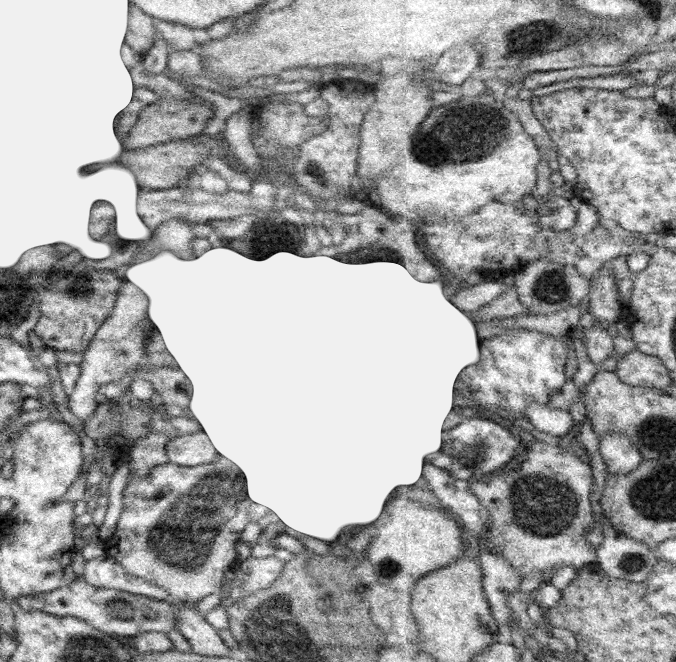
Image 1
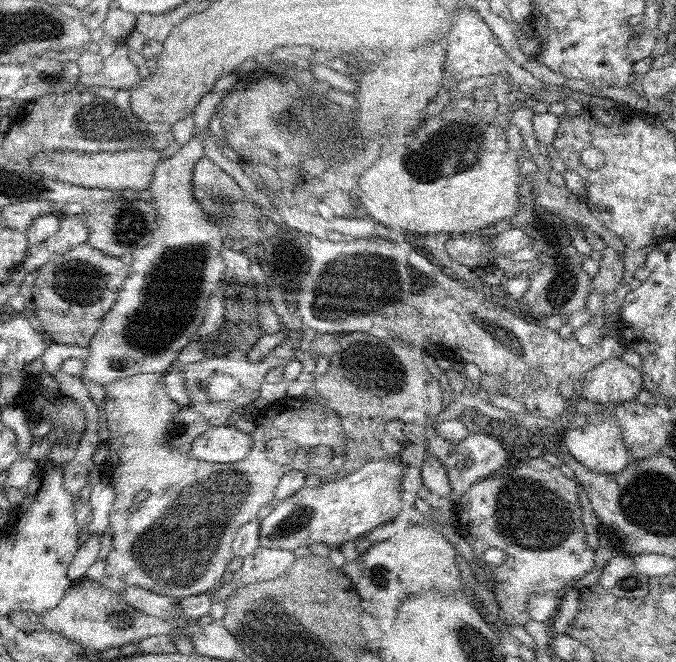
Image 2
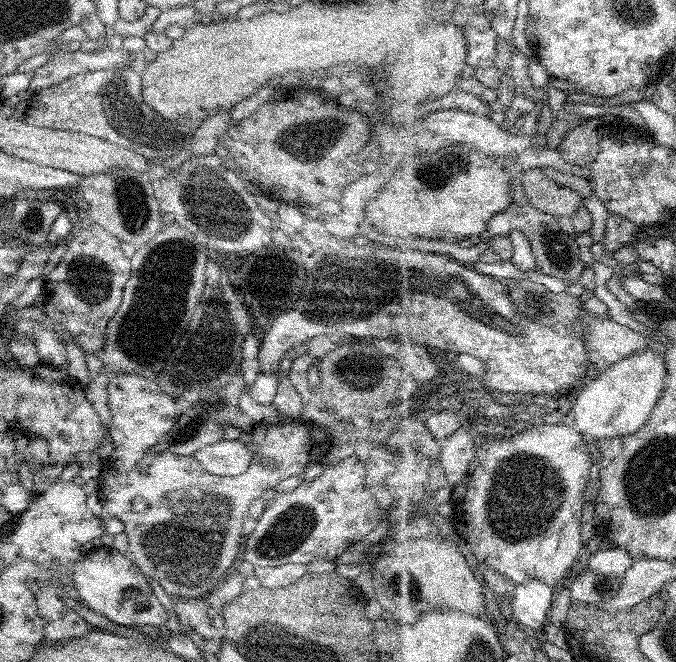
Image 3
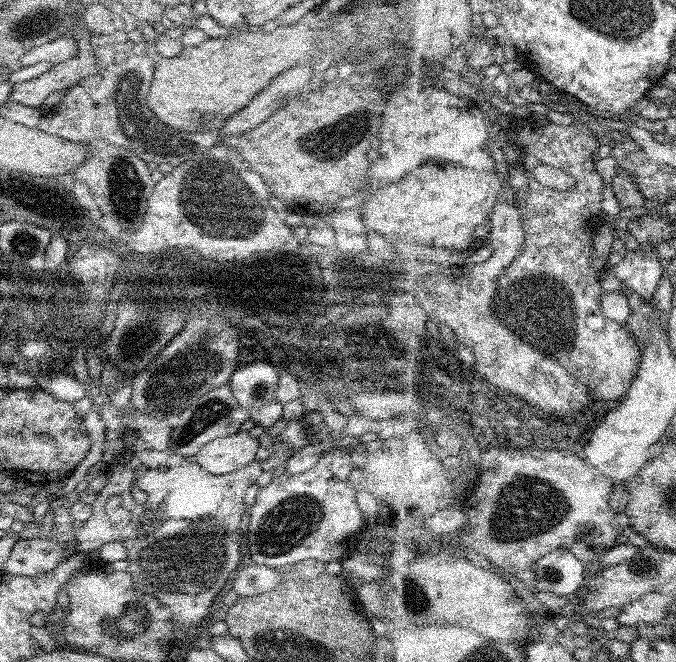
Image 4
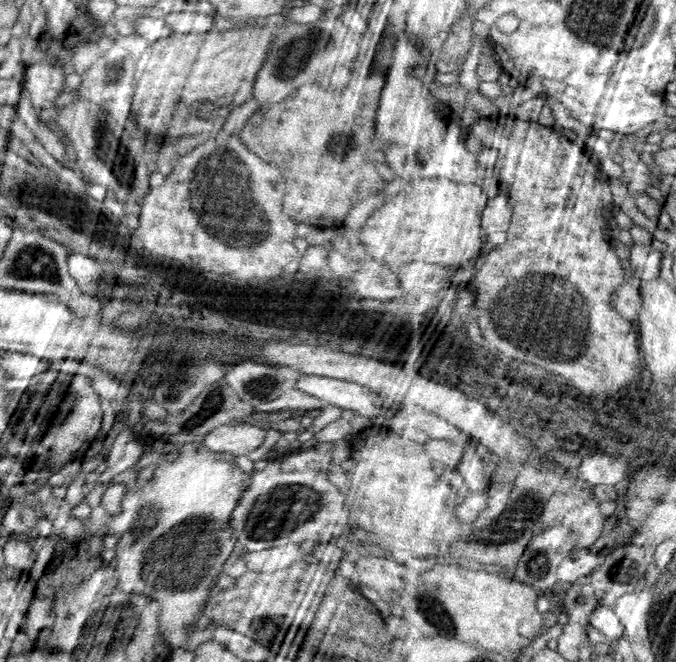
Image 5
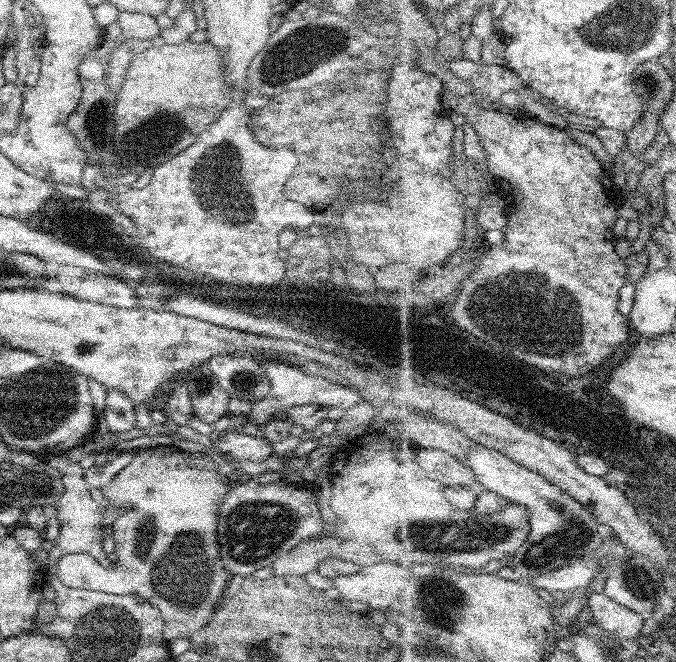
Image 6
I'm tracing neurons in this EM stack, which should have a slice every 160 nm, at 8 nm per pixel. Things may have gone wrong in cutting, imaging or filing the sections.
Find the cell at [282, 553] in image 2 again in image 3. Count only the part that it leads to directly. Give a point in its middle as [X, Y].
[278, 577]

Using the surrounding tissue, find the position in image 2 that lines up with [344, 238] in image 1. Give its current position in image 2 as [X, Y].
[348, 244]

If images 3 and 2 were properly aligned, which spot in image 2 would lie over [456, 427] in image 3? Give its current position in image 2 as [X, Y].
[465, 445]

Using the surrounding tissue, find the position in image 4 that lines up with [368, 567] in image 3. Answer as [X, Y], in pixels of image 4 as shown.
[365, 566]

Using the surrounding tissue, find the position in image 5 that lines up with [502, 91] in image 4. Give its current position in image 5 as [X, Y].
[493, 98]

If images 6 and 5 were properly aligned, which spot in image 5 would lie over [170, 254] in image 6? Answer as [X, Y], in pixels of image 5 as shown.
[179, 260]

